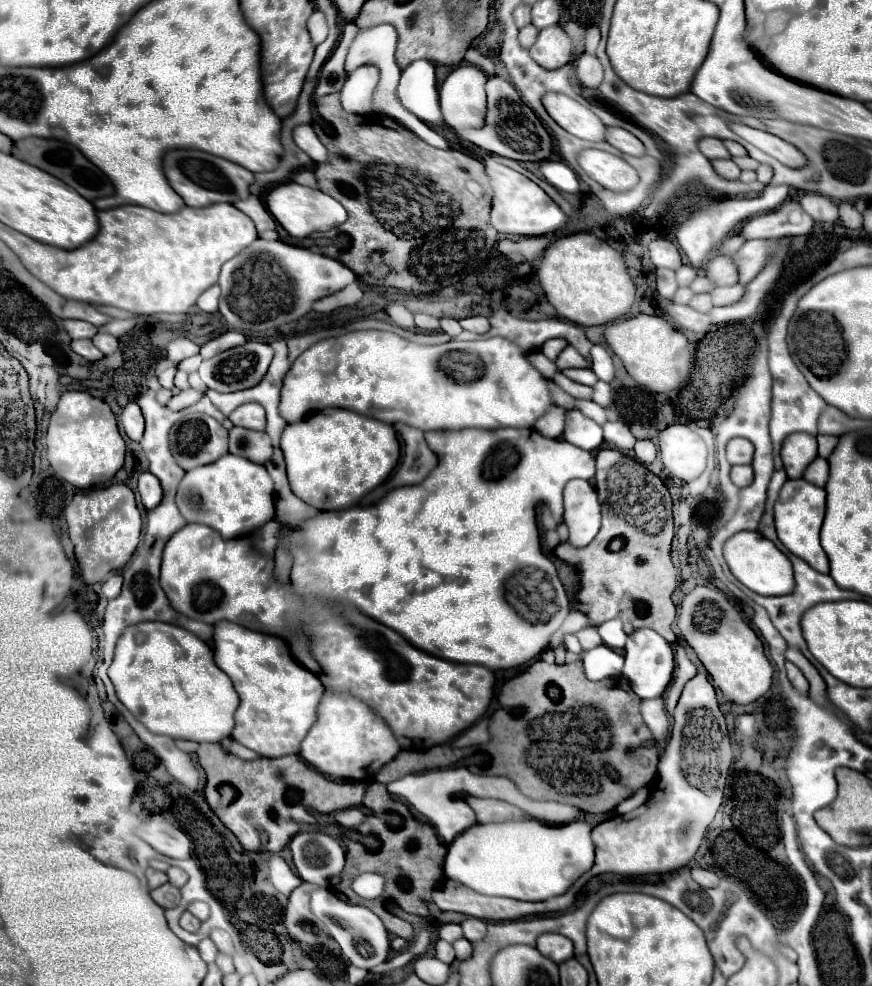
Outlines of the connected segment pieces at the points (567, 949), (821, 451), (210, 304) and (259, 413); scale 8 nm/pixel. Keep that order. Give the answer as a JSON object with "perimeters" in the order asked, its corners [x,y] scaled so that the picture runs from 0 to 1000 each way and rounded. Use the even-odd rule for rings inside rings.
{"perimeters":[[[[635,945],[619,947],[615,961],[619,963],[619,968],[633,972],[638,978],[656,972],[656,955],[651,955],[651,951],[644,947],[635,947]]],[[[938,442],[938,462],[950,465],[950,460],[954,460],[954,456],[959,454],[959,448],[959,442]]],[[[245,288],[245,290],[241,290],[236,296],[229,298],[229,302],[227,302],[225,308],[227,308],[227,312],[234,314],[234,316],[248,316],[248,314],[250,314],[250,302],[252,302],[252,290]]],[[[294,408],[273,412],[261,424],[266,426],[268,432],[278,432],[278,434],[287,434],[287,436],[303,436],[305,434],[303,414]],[[298,430],[303,430],[303,432],[298,432]]]]}

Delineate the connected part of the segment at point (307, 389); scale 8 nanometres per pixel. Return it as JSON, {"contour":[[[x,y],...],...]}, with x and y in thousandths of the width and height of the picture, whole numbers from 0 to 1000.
{"contour":[[[408,335],[408,337],[399,337],[399,339],[394,339],[394,341],[385,341],[385,343],[374,343],[374,345],[367,345],[367,347],[362,347],[362,349],[358,349],[353,355],[349,355],[339,365],[337,365],[337,369],[335,369],[335,373],[330,375],[330,379],[328,379],[328,383],[326,383],[326,391],[323,391],[323,406],[321,406],[321,420],[326,422],[326,426],[330,428],[330,430],[335,430],[335,428],[339,428],[339,426],[347,426],[351,424],[351,420],[359,420],[360,418],[366,418],[372,414],[376,414],[376,412],[385,412],[385,414],[396,414],[406,416],[406,418],[411,418],[411,420],[417,420],[417,422],[422,422],[422,424],[431,424],[431,426],[436,426],[436,428],[443,428],[443,430],[454,430],[454,428],[461,428],[461,430],[468,430],[468,432],[472,432],[472,434],[479,434],[479,436],[484,436],[484,438],[495,438],[495,436],[532,436],[532,434],[555,434],[555,436],[567,436],[567,434],[610,434],[612,432],[612,428],[615,428],[615,424],[619,424],[619,420],[624,420],[624,416],[628,416],[628,412],[633,412],[633,404],[631,404],[631,396],[628,396],[628,389],[626,389],[626,383],[603,365],[603,359],[592,351],[592,349],[587,349],[587,347],[583,347],[583,345],[578,345],[578,343],[564,343],[564,345],[555,345],[553,349],[548,349],[548,351],[555,351],[555,381],[553,383],[548,383],[548,385],[544,385],[544,387],[521,387],[521,385],[516,385],[505,373],[502,373],[502,359],[500,359],[500,351],[482,351],[482,349],[477,349],[477,347],[470,347],[470,345],[463,345],[463,343],[459,343],[456,339],[450,339],[450,337],[438,337],[438,335]]]}

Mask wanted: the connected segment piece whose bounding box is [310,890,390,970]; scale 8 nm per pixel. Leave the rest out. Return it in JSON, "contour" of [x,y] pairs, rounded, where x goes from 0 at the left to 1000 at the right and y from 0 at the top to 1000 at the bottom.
{"contour":[[[362,903],[362,905],[358,905],[356,921],[372,935],[372,939],[378,945],[378,949],[390,957],[392,966],[399,970],[399,974],[406,980],[417,982],[417,984],[427,984],[429,980],[438,978],[445,972],[445,966],[447,966],[445,945],[443,945],[438,933],[427,923],[422,923],[420,919],[397,917],[397,915],[388,913],[376,903]]]}

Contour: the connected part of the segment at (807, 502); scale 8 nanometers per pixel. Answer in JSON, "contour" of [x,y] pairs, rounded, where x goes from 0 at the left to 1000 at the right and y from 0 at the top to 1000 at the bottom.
{"contour":[[[901,487],[894,503],[888,511],[888,525],[890,525],[890,540],[894,550],[915,566],[927,570],[933,578],[940,578],[943,582],[950,580],[950,566],[947,560],[940,554],[940,535],[945,527],[947,517],[947,499],[945,495],[931,493],[927,489],[917,487]]]}

